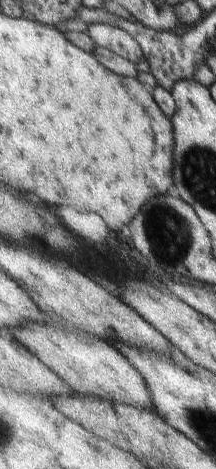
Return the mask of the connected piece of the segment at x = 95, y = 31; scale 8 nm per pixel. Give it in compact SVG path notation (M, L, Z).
M96 23L89 25L86 33L94 39L96 45L107 48L134 64L142 58L146 60L143 46L128 31L120 27Z

